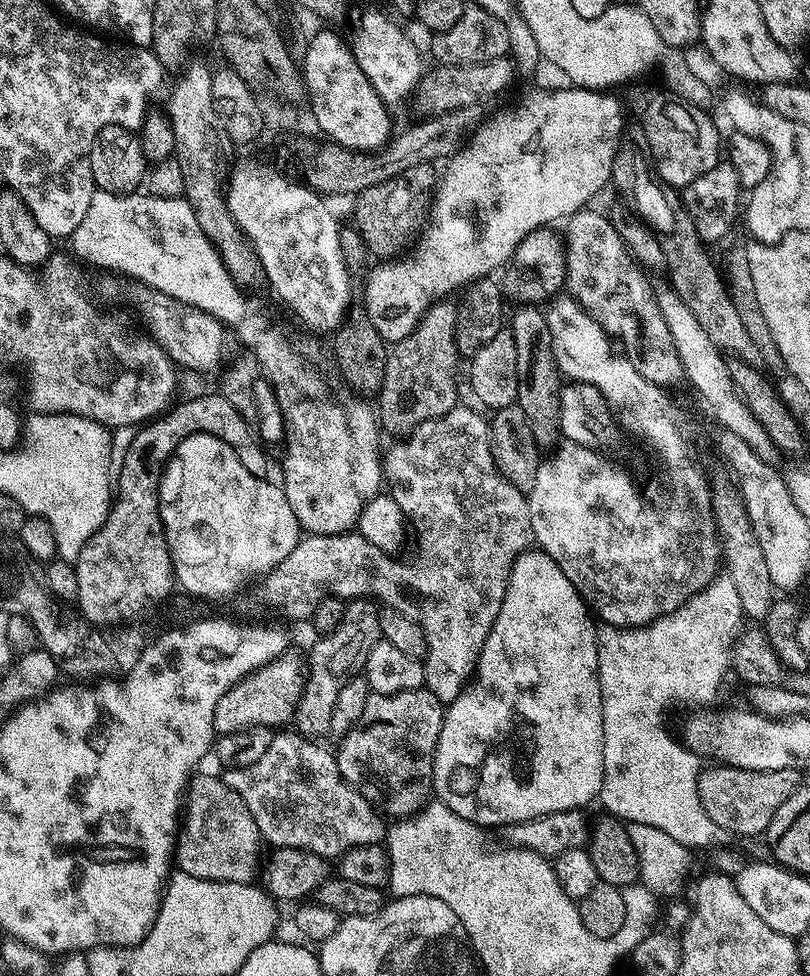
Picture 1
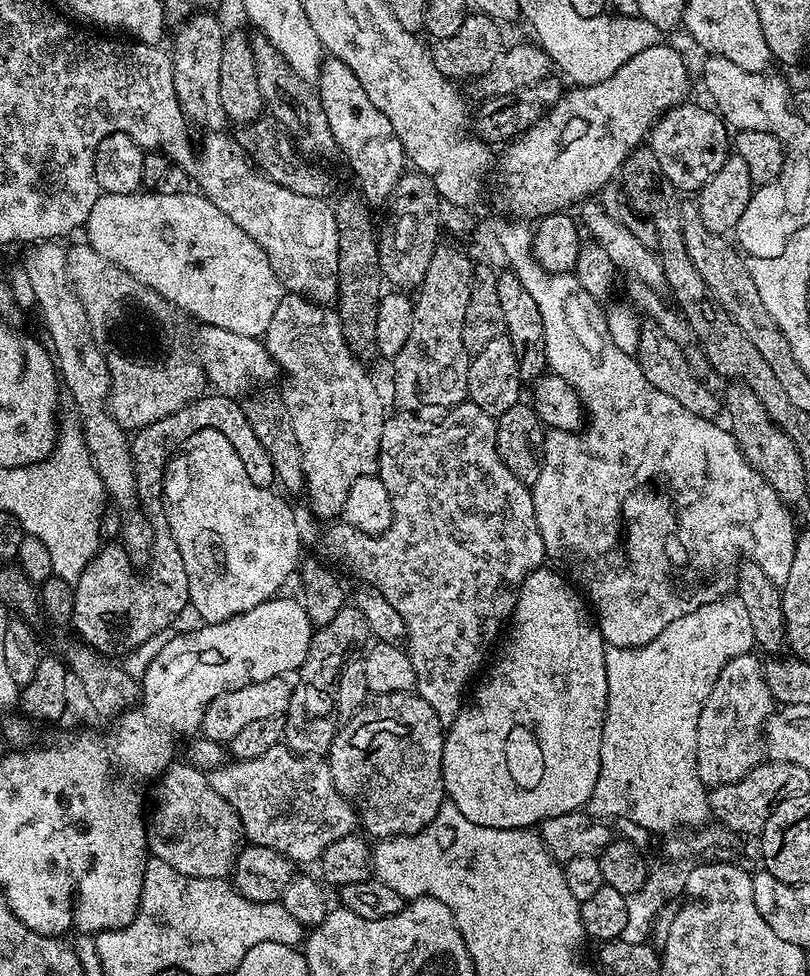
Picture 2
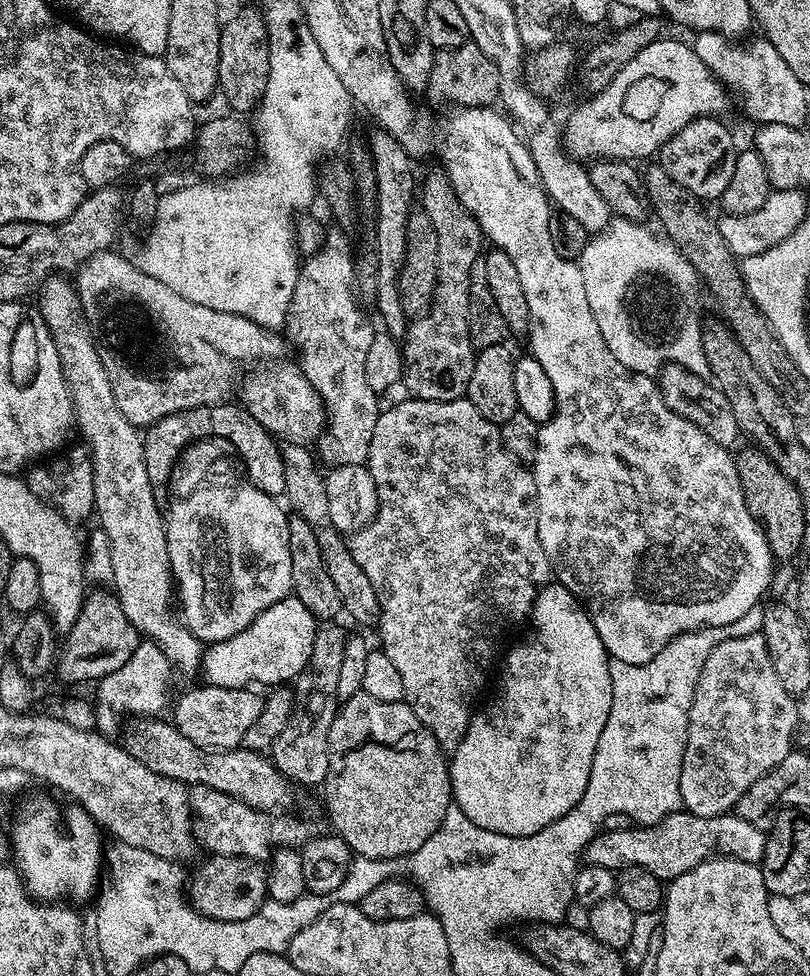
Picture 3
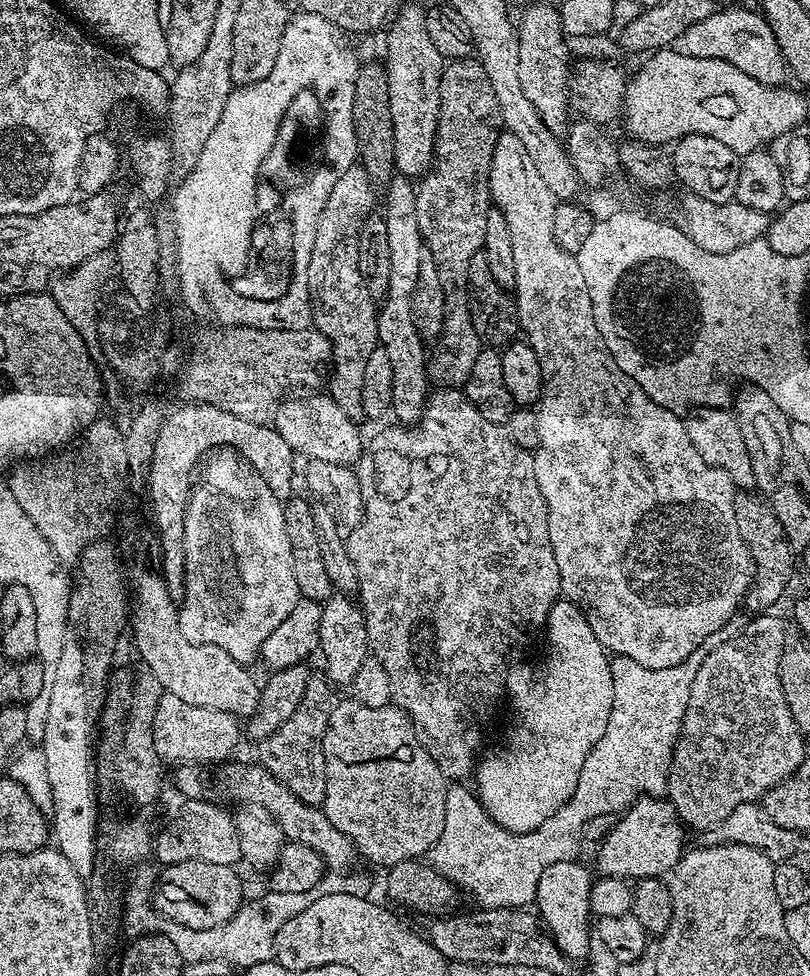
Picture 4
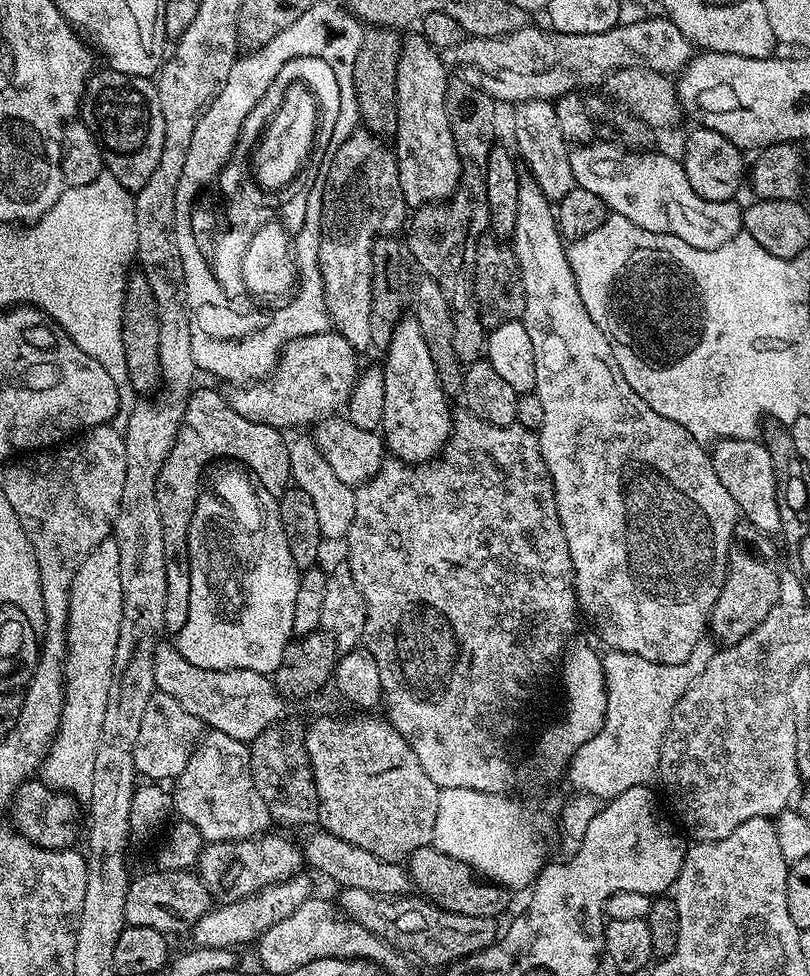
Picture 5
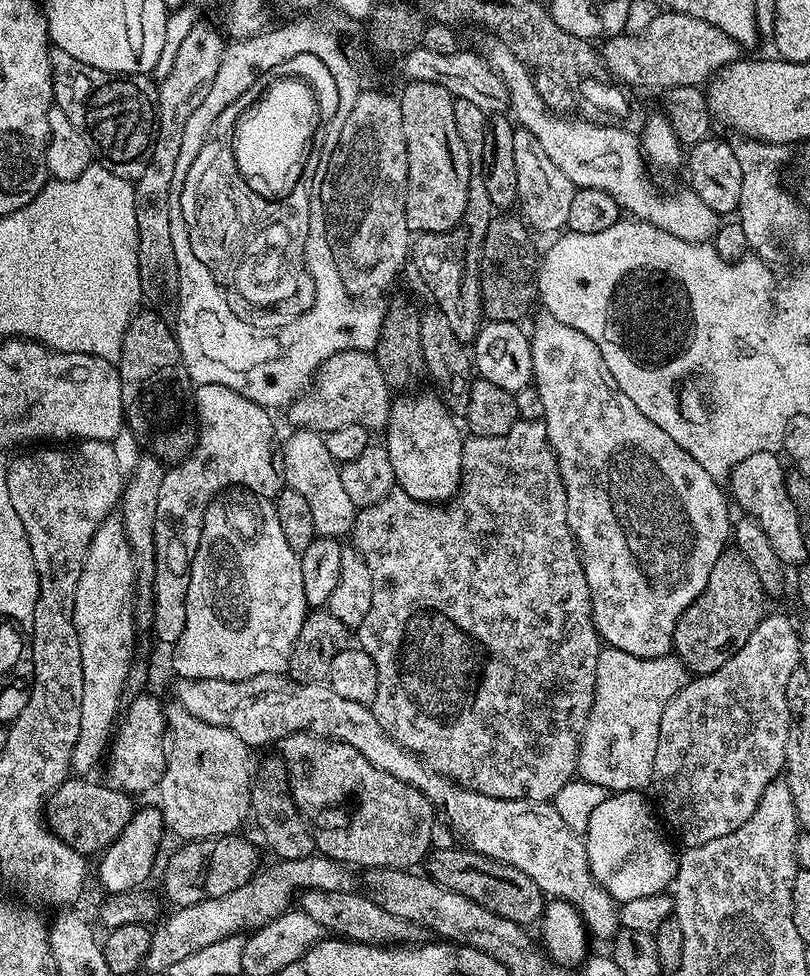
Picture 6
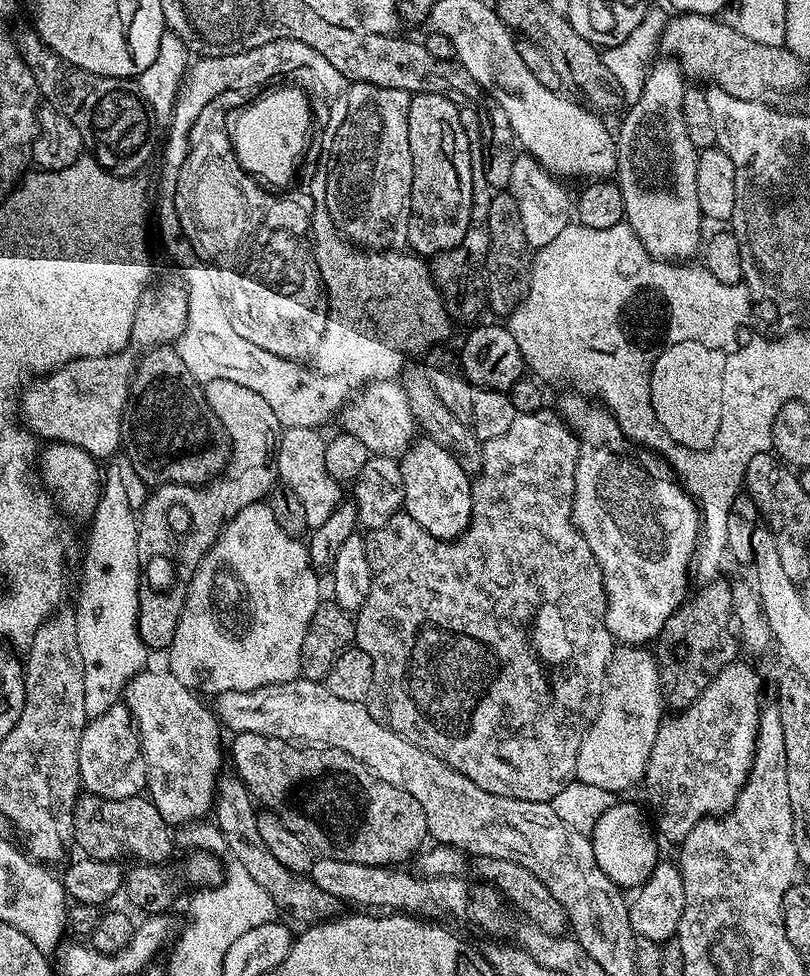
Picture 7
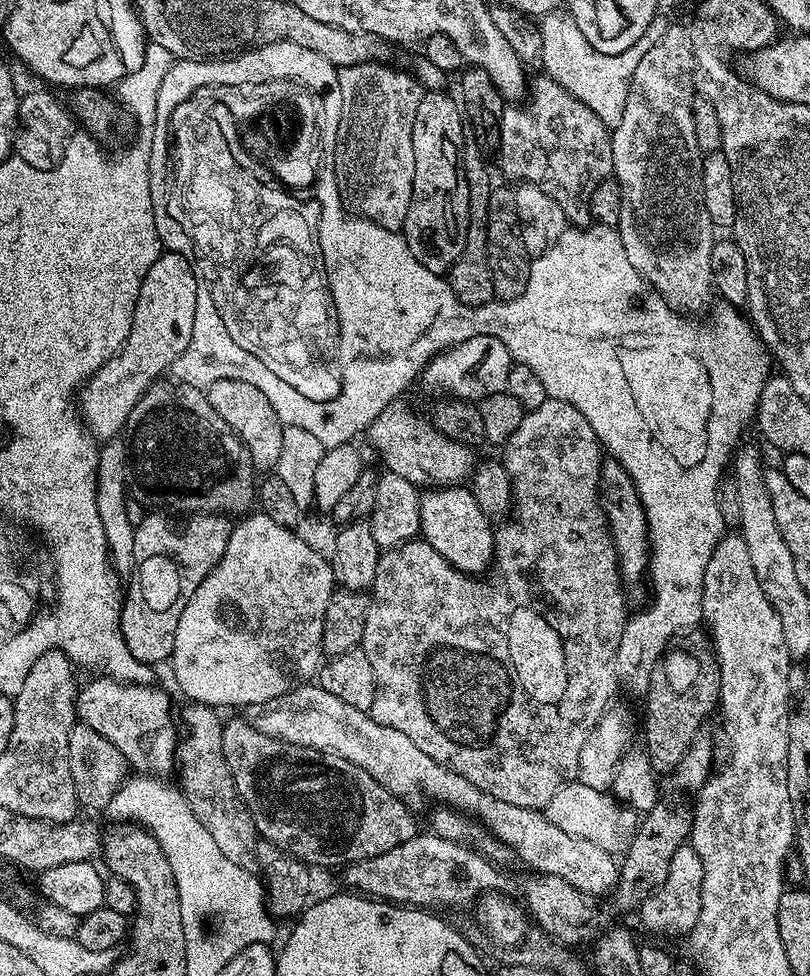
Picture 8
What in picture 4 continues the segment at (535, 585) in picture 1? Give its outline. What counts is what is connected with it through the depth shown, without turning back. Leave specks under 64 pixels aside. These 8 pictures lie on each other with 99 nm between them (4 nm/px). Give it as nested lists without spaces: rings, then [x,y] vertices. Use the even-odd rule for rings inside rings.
[[[557,600],[548,615],[547,636],[548,649],[541,664],[516,662],[508,669],[506,696],[516,707],[516,733],[497,752],[485,751],[474,769],[474,791],[480,798],[480,805],[507,832],[533,832],[570,802],[574,790],[578,790],[578,774],[582,774],[586,754],[590,754],[590,750],[598,746],[598,738],[606,734],[606,722],[610,722],[614,704],[610,653],[598,642],[598,634],[590,630],[584,611],[568,600]]]

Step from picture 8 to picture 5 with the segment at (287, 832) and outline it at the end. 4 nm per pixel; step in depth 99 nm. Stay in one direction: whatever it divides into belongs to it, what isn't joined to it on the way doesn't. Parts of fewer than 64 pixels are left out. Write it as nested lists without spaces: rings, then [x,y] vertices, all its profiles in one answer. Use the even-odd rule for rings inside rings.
[[[376,714],[352,715],[356,716],[320,716],[312,725],[307,725],[304,733],[304,745],[312,763],[312,773],[314,774],[314,782],[320,799],[319,827],[323,831],[334,834],[354,846],[362,846],[362,850],[370,850],[370,854],[374,854],[379,860],[407,861],[408,856],[414,854],[414,850],[427,848],[432,844],[434,818],[438,818],[438,794],[441,788],[434,782],[430,782],[426,770],[422,770],[422,762],[418,762],[418,754],[414,754],[414,750],[410,750],[410,742],[406,742],[406,738],[402,738],[402,734],[398,734],[398,730],[394,730],[394,726],[389,724],[387,719],[380,717],[379,720],[378,717],[372,716]]]

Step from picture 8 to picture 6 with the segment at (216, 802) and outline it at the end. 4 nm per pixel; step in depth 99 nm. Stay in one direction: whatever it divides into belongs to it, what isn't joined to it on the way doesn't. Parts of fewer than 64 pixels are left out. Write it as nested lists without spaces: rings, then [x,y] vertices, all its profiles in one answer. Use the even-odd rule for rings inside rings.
[[[320,889],[301,891],[298,896],[298,902],[300,900],[298,908],[299,911],[310,914],[310,918],[314,918],[314,922],[318,922],[318,926],[322,926],[325,933],[336,938],[357,940],[360,944],[404,946],[409,941],[420,942],[425,939],[425,929],[420,925],[412,924],[409,920],[403,920],[390,914],[386,909],[379,908],[371,895],[361,892]]]

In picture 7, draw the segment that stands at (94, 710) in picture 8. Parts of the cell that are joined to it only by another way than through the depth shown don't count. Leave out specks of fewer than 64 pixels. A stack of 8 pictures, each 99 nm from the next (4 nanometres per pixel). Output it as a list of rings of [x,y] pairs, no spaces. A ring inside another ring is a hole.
[[[167,670],[139,672],[124,688],[122,703],[132,715],[148,772],[147,795],[158,814],[172,826],[203,821],[204,815],[213,811],[220,767],[226,764],[225,749],[220,749],[222,725],[215,711],[203,702]]]

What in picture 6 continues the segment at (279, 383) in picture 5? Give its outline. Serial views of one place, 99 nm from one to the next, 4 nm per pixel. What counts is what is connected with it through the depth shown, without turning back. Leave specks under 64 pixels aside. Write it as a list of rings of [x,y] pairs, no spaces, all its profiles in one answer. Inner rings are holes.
[[[346,350],[330,357],[314,373],[314,383],[299,400],[290,405],[293,425],[312,432],[327,434],[342,430],[342,426],[361,424],[369,430],[387,429],[388,415],[394,396],[372,352]]]

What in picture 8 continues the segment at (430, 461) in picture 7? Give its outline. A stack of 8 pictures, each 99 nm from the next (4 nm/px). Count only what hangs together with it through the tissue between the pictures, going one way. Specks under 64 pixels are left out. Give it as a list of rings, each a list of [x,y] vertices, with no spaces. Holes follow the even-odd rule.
[[[467,487],[433,488],[420,497],[420,536],[430,546],[434,546],[434,550],[438,550],[438,554],[442,554],[442,558],[446,558],[446,562],[453,564],[459,572],[484,574],[493,567],[494,528],[488,524],[491,524],[489,517],[482,514],[474,494]]]

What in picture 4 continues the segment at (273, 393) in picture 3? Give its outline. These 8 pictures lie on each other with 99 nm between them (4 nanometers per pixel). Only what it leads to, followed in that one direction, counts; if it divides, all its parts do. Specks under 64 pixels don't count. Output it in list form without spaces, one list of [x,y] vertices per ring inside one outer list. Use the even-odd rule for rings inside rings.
[[[308,394],[305,400],[285,399],[282,406],[277,407],[274,413],[274,427],[278,434],[282,434],[282,438],[286,438],[286,442],[291,446],[293,453],[297,457],[304,456],[308,460],[321,460],[322,462],[334,462],[345,466],[352,466],[359,461],[362,455],[362,440],[360,444],[360,432],[356,429],[356,422],[353,417],[347,416],[342,410],[342,406],[338,406],[338,402],[334,402],[331,395],[316,396],[320,394]]]

